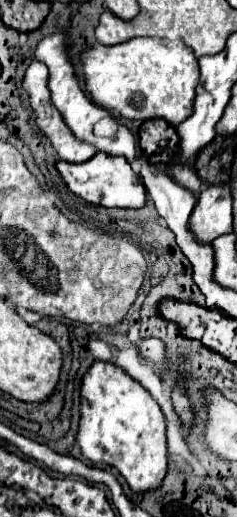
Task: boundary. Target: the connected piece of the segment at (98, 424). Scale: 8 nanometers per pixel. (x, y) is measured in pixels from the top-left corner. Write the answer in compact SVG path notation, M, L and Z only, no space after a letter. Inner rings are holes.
M95 362L89 372L83 378L81 396L85 400L85 406L81 406L81 420L79 420L79 434L77 442L83 450L83 456L91 462L113 466L121 472L121 476L127 480L133 492L149 492L157 490L163 484L163 478L167 474L167 438L165 438L165 418L155 402L155 398L137 382L133 380L125 370L121 370L115 364L109 362Z

